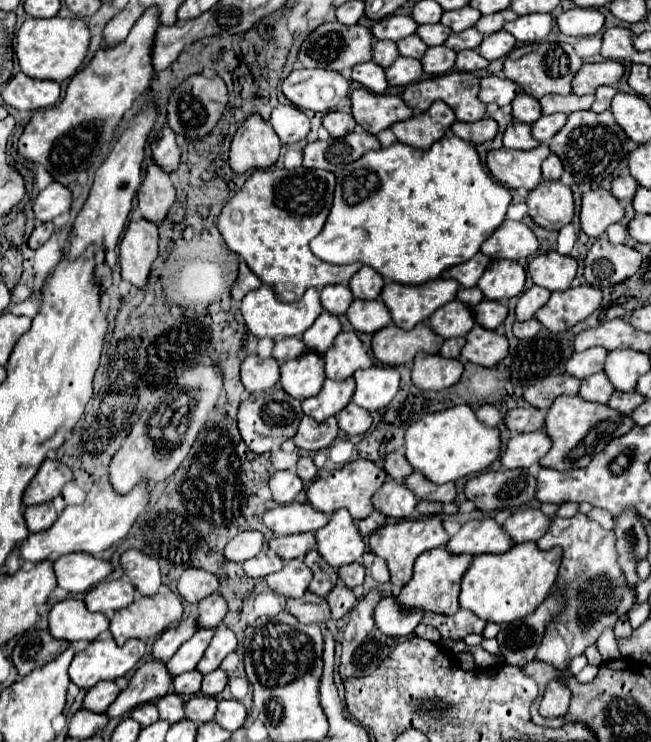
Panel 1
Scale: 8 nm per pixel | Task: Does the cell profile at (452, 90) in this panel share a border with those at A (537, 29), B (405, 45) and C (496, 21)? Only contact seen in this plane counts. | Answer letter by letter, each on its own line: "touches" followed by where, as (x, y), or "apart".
A: apart
B: apart
C: apart

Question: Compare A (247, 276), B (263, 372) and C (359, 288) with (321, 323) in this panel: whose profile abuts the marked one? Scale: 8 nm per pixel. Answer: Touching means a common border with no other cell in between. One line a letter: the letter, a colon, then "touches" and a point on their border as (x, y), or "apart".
A: apart
B: apart
C: apart

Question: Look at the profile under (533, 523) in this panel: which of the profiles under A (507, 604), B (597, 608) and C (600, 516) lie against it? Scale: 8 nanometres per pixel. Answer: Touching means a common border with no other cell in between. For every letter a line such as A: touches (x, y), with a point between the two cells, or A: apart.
A: touches (525, 542)
B: touches (547, 530)
C: apart

